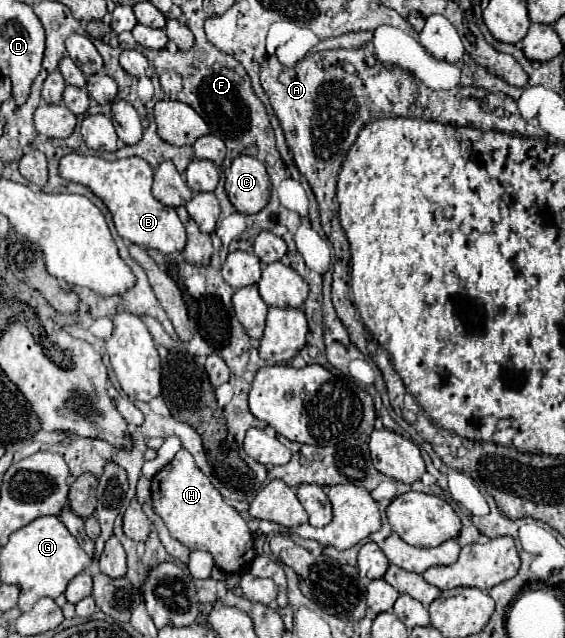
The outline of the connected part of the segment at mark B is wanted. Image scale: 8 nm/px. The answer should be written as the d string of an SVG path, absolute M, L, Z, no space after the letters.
M66 154L58 162L58 172L62 178L70 182L78 182L86 188L90 188L110 210L116 232L130 240L132 244L144 246L144 248L154 248L162 254L172 254L180 252L186 246L186 230L184 224L180 222L178 214L174 208L168 208L160 204L150 188L152 188L152 168L144 158L132 156L124 160L114 160L108 162L98 156L82 156L82 154Z

